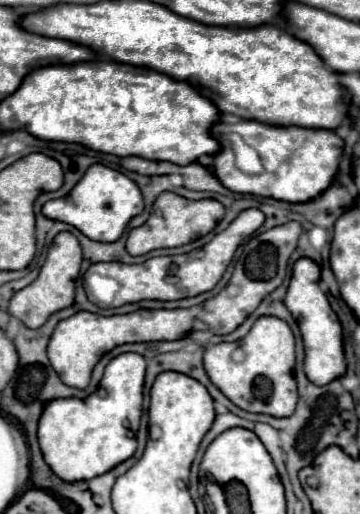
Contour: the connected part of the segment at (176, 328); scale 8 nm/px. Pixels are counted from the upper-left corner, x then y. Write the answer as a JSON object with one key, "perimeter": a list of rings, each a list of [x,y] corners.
{"perimeter":[[[288,222],[250,238],[248,244],[244,246],[240,260],[236,262],[228,286],[218,296],[206,300],[200,306],[184,310],[136,310],[132,314],[122,316],[100,316],[92,312],[78,312],[72,318],[58,322],[47,346],[47,355],[54,372],[66,386],[84,390],[90,382],[92,368],[98,364],[98,360],[120,344],[180,340],[188,336],[192,330],[210,330],[212,334],[234,332],[258,308],[258,304],[284,282],[286,264],[298,244],[300,232],[302,226],[298,222]]]}

